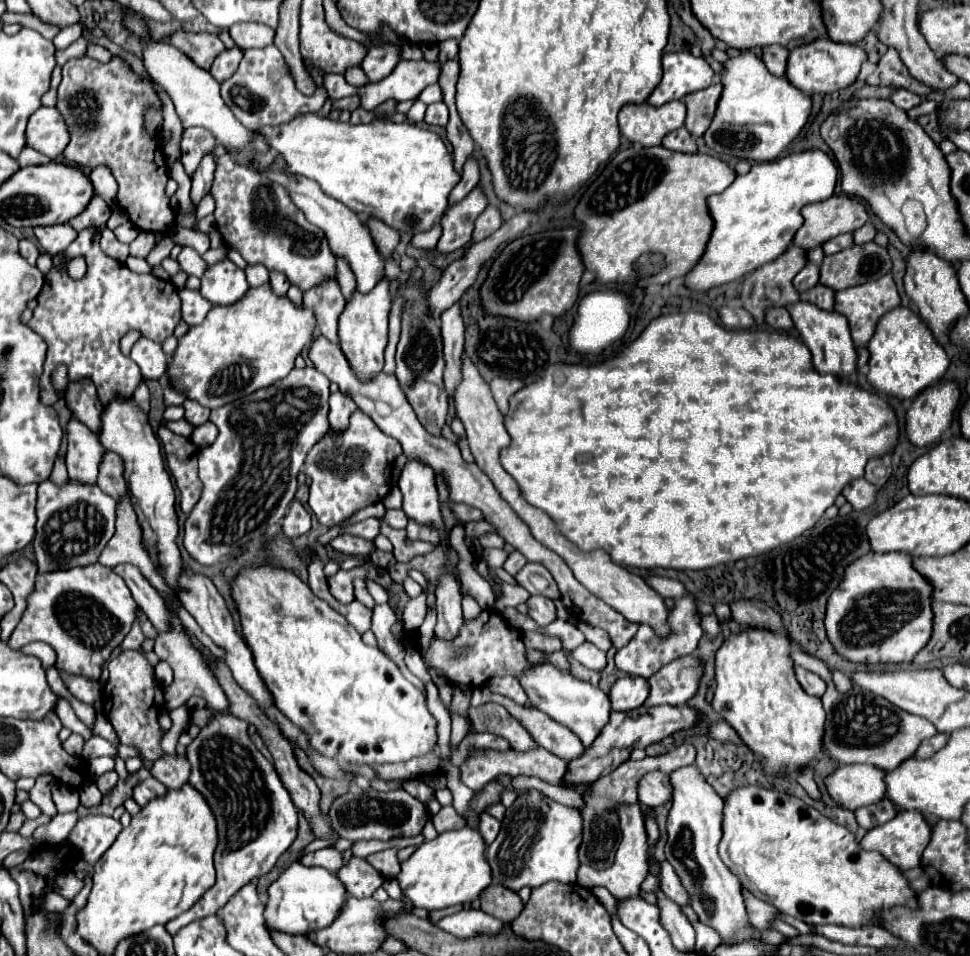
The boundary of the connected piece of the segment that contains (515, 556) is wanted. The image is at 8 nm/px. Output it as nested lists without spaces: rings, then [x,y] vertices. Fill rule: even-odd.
[[[512,552],[510,556],[508,556],[508,560],[504,562],[504,570],[508,572],[508,574],[512,574],[512,576],[516,576],[520,570],[522,570],[522,566],[526,564],[528,560],[524,558],[524,554],[520,554],[520,552]]]

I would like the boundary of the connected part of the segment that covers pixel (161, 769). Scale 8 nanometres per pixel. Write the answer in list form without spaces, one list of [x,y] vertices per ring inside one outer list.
[[[166,754],[162,760],[154,762],[154,768],[150,772],[166,788],[180,790],[190,778],[190,764],[188,764],[188,760],[184,756]]]

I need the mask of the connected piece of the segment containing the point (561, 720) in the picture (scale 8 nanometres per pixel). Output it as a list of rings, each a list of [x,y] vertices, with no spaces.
[[[550,662],[532,664],[532,668],[526,668],[526,672],[522,672],[522,676],[518,676],[518,680],[520,680],[532,708],[542,710],[558,724],[570,728],[584,746],[592,744],[592,740],[598,736],[598,732],[602,730],[606,720],[610,718],[610,700],[600,688],[592,686],[586,680],[576,678],[572,672],[562,672],[560,668],[556,668]]]

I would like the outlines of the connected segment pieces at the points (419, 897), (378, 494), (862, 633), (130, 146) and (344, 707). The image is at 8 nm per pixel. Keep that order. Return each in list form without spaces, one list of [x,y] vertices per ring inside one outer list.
[[[470,826],[442,832],[432,842],[418,846],[418,850],[400,866],[396,880],[416,908],[440,910],[454,904],[466,904],[476,900],[490,884],[490,866],[484,858],[484,850],[486,844],[480,832]]]
[[[356,410],[350,416],[350,426],[342,436],[324,434],[324,438],[308,452],[304,472],[312,478],[310,508],[318,522],[334,528],[348,520],[354,512],[382,502],[392,486],[392,466],[402,454],[402,446],[392,436],[386,436],[368,414]]]
[[[868,552],[854,560],[844,572],[842,584],[832,592],[826,610],[826,632],[836,652],[850,662],[910,662],[932,636],[932,592],[934,586],[912,566],[908,552]]]
[[[114,56],[108,64],[102,64],[92,58],[80,58],[80,60],[68,60],[62,68],[62,84],[58,88],[58,108],[70,128],[70,144],[64,150],[66,162],[74,162],[78,166],[96,168],[98,164],[108,164],[112,168],[114,178],[118,180],[118,206],[128,214],[128,218],[142,230],[150,232],[166,232],[174,220],[176,214],[172,210],[170,198],[166,196],[164,188],[168,182],[166,162],[160,150],[158,138],[144,132],[144,112],[148,106],[162,106],[152,84],[142,80],[132,72],[132,68],[118,56]]]
[[[270,564],[246,568],[232,582],[232,596],[238,604],[246,644],[254,654],[256,668],[266,688],[274,694],[276,708],[308,736],[312,750],[338,760],[342,766],[350,762],[370,768],[406,762],[414,756],[434,752],[438,744],[438,722],[426,706],[424,692],[408,682],[398,666],[378,648],[366,646],[346,618],[324,600],[316,598],[298,576],[290,570],[272,568]]]

